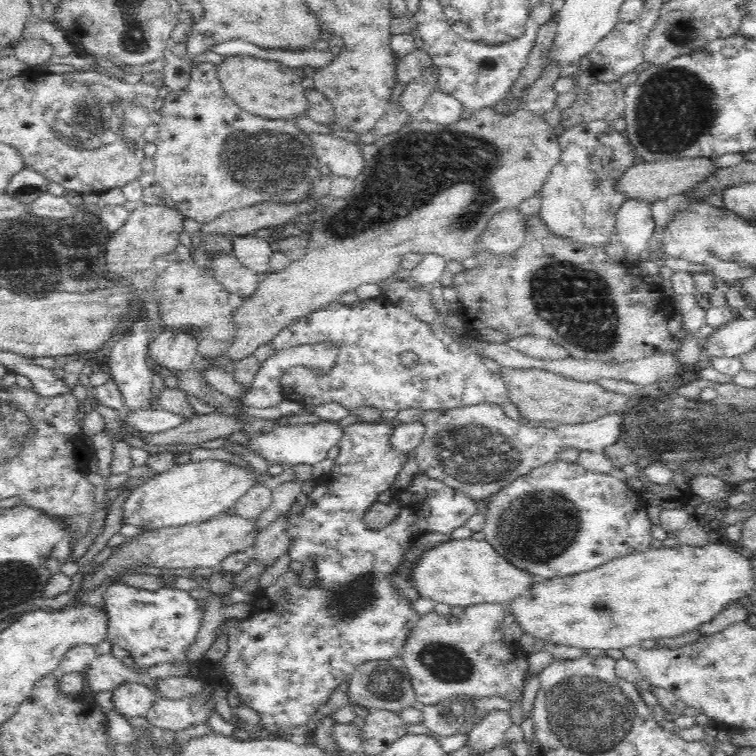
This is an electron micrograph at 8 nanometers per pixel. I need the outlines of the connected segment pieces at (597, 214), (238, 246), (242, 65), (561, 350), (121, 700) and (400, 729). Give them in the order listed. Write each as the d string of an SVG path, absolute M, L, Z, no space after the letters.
M605 119L582 120L557 136L559 162L547 175L543 194L542 220L556 235L588 244L613 237L618 209L629 199L620 189L622 178L635 165L634 151L623 132Z
M253 235L238 237L234 240L234 253L242 265L259 276L271 272L270 256L273 252L266 240Z
M229 56L218 67L218 79L221 79L226 94L246 113L266 118L292 122L308 116L309 99L306 96L302 79L292 72L290 67L276 61L251 56Z
M522 335L509 339L506 343L510 348L538 360L555 361L568 357L566 349L562 345L544 337Z
M126 683L113 691L113 704L130 717L142 717L150 712L160 697L156 689L142 683Z
M382 708L369 710L366 723L361 729L361 749L370 754L378 754L392 742L408 734L406 722L398 710Z

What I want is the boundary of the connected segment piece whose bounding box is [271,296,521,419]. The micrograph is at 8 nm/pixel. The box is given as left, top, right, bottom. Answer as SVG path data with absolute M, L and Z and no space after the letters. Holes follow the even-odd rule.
M384 296L375 299L356 300L352 305L345 305L340 300L330 302L310 314L296 318L290 326L282 330L271 340L276 350L298 344L314 344L322 340L343 340L345 349L340 351L338 360L324 374L316 372L312 366L293 366L282 377L282 393L286 401L302 403L304 407L317 407L326 403L338 403L348 412L356 412L357 407L370 407L380 411L384 417L395 415L408 409L420 409L422 412L440 409L457 409L458 407L489 402L500 404L505 413L512 418L521 418L518 409L506 400L506 388L498 373L490 371L483 363L481 355L472 351L468 345L454 340L442 328L418 321L410 313L394 307ZM404 350L413 350L420 355L420 364L413 369L404 369L398 362L398 354Z

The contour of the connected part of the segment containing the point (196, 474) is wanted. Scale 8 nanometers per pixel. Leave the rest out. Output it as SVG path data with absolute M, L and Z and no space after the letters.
M206 459L176 464L167 471L142 481L131 492L123 504L123 524L146 531L197 525L232 512L238 499L242 498L254 483L250 472L225 461Z

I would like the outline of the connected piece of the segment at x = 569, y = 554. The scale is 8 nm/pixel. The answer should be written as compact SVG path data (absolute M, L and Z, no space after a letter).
M557 458L542 466L538 466L538 468L517 478L507 487L495 493L485 513L485 527L481 531L485 534L485 539L495 547L504 558L507 558L516 566L520 566L524 570L529 570L532 574L538 575L542 580L573 577L577 574L589 573L591 570L600 568L614 559L629 557L630 555L650 549L650 542L652 542L653 539L650 528L653 522L649 519L649 514L647 513L648 506L649 504L646 503L646 499L642 497L642 494L636 491L622 475L616 473L592 472L584 468L584 466L577 461L566 462Z

